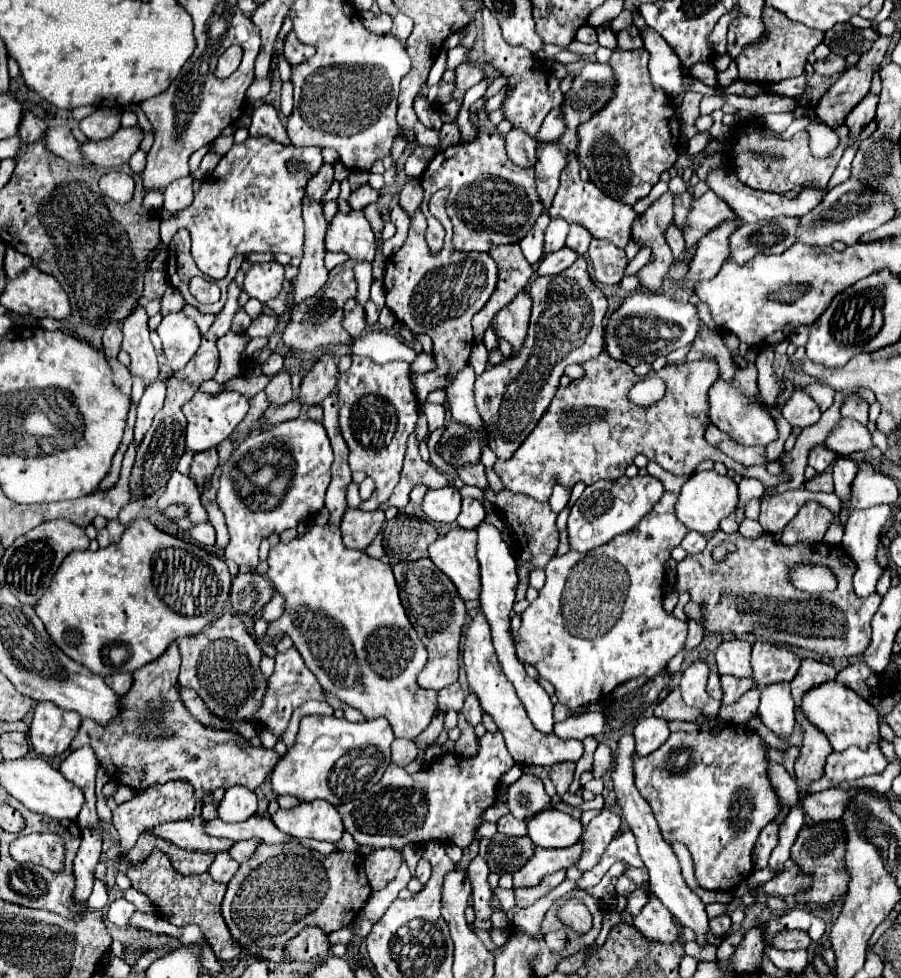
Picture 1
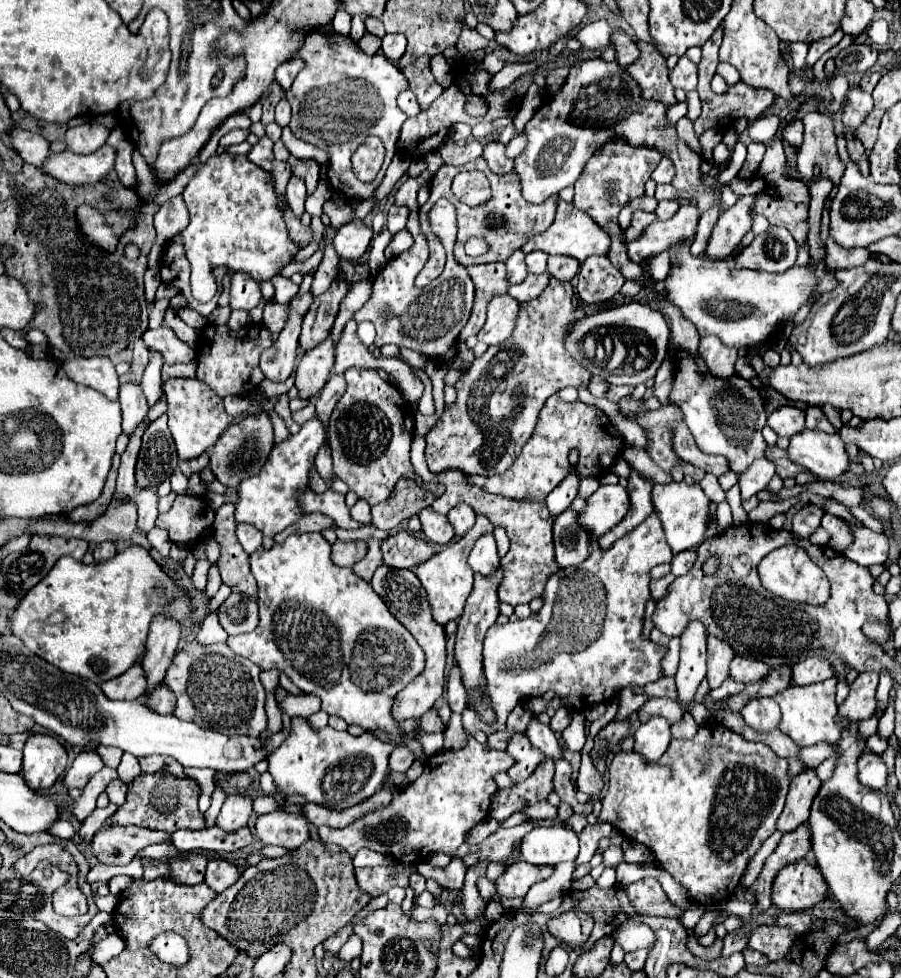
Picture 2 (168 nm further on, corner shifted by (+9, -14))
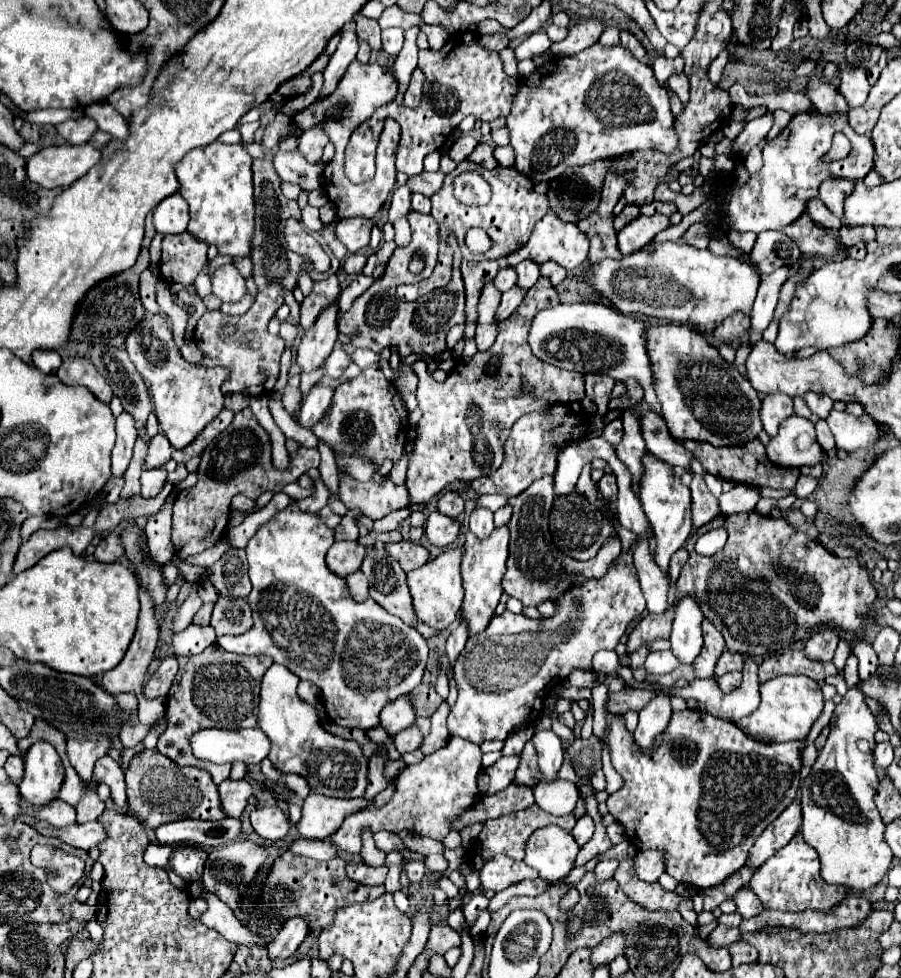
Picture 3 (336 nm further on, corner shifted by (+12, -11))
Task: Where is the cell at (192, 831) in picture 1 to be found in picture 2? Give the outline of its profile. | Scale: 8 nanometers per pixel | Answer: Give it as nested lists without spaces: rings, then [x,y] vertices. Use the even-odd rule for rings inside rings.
[[[110,825],[92,837],[92,851],[100,863],[128,865],[142,849],[154,843],[170,843],[170,833],[150,831],[144,827]]]

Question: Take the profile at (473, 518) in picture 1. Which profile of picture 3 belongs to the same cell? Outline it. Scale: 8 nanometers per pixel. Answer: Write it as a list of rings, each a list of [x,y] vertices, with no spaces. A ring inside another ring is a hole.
[[[445,492],[439,500],[437,500],[437,510],[445,516],[457,518],[463,512],[463,496],[459,492]]]

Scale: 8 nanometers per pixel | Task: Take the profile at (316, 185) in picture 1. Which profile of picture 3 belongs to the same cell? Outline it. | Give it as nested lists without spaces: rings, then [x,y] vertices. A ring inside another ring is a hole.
[[[311,128],[299,136],[299,150],[311,164],[315,164],[321,158],[327,142],[329,138],[325,136],[325,132],[321,132],[321,128]]]

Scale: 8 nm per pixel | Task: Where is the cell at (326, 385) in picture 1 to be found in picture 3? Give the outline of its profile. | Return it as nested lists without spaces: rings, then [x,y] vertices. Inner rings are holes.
[[[331,304],[329,308],[325,308],[325,312],[321,312],[313,328],[305,332],[305,336],[301,338],[301,344],[297,350],[297,364],[303,368],[303,372],[311,372],[319,368],[331,354],[333,340],[337,342],[337,334],[339,334],[337,314],[339,314],[339,308]]]

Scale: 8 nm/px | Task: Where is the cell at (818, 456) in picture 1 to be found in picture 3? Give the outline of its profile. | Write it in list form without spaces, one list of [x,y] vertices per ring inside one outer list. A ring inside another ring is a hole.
[[[683,440],[685,448],[689,448],[689,452],[693,452],[693,456],[701,462],[701,466],[705,468],[707,474],[713,474],[721,480],[733,480],[739,484],[747,484],[747,486],[769,486],[769,488],[787,488],[793,490],[799,478],[799,470],[797,468],[779,468],[775,464],[771,464],[765,456],[765,448],[759,440],[749,440],[749,444],[739,444],[739,446],[723,446],[723,448],[715,448],[707,442],[695,442],[695,440]]]

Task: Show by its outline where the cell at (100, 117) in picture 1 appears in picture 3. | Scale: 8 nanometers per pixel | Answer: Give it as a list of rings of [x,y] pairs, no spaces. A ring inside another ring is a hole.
[[[83,116],[77,120],[65,120],[65,122],[57,124],[55,128],[69,144],[85,144],[97,130],[97,122],[89,116]]]

